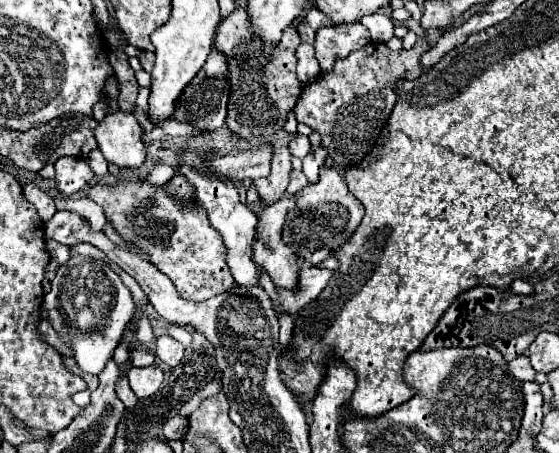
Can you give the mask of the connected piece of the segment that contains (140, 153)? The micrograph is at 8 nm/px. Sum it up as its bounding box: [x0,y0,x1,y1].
[95,111,145,167]

